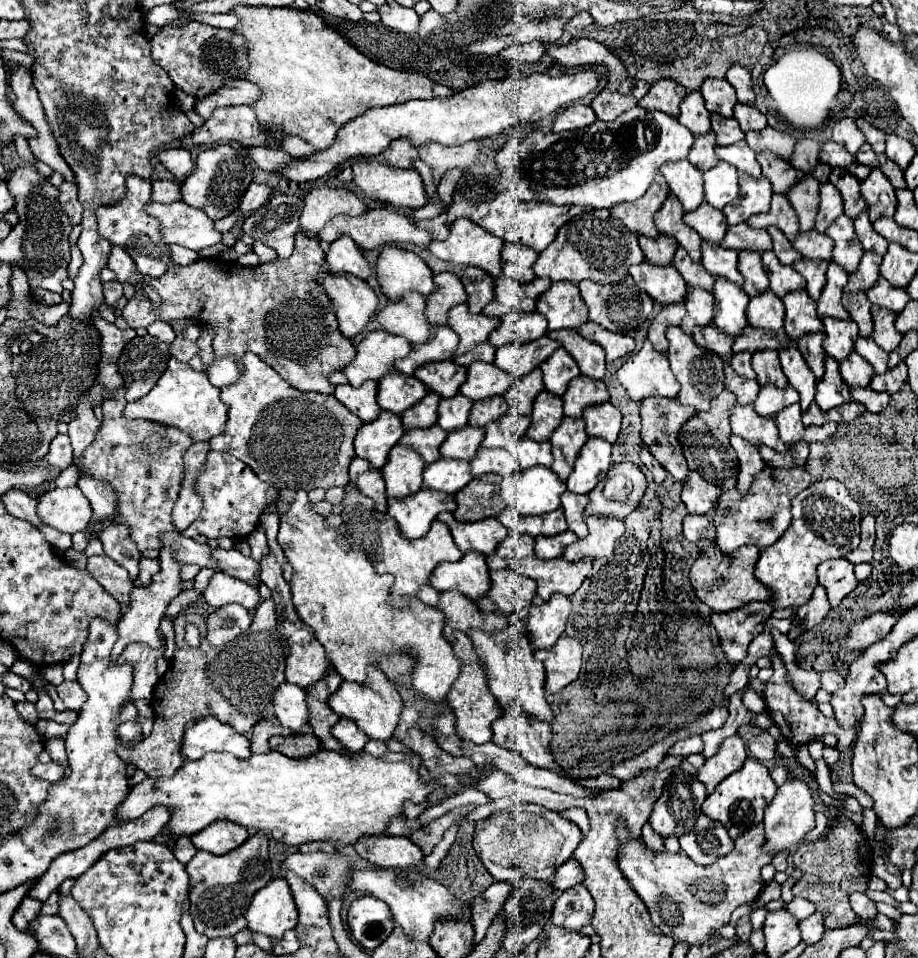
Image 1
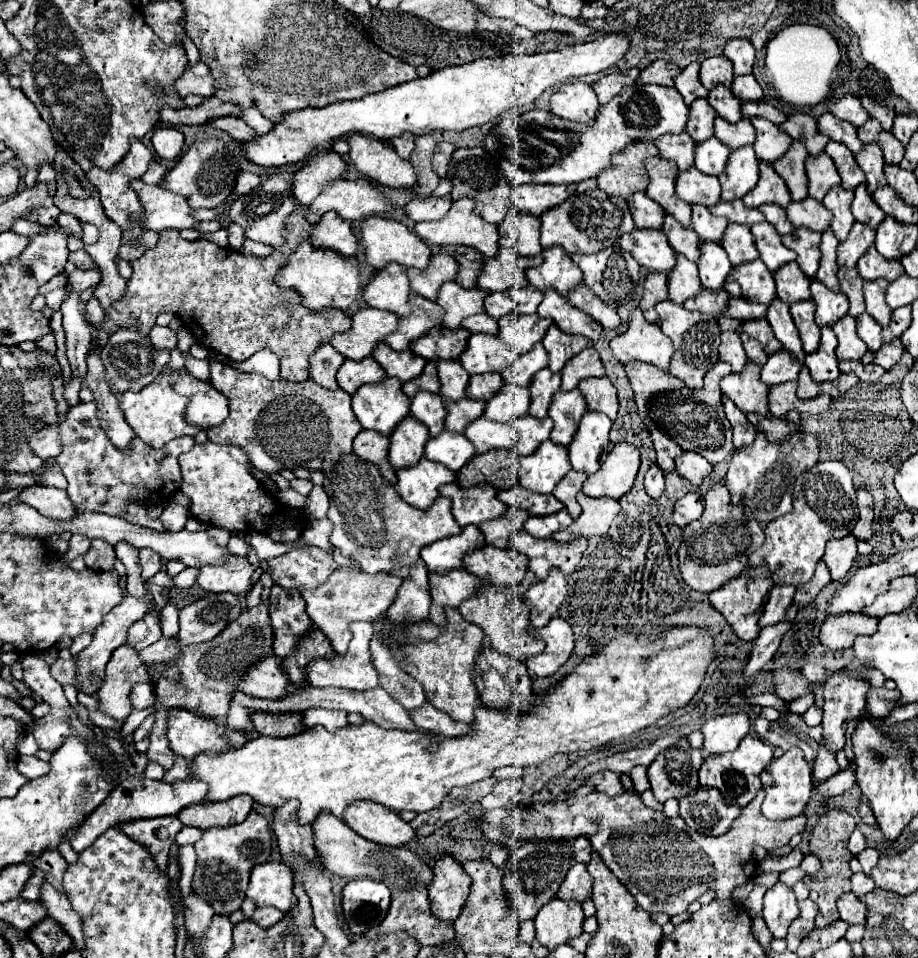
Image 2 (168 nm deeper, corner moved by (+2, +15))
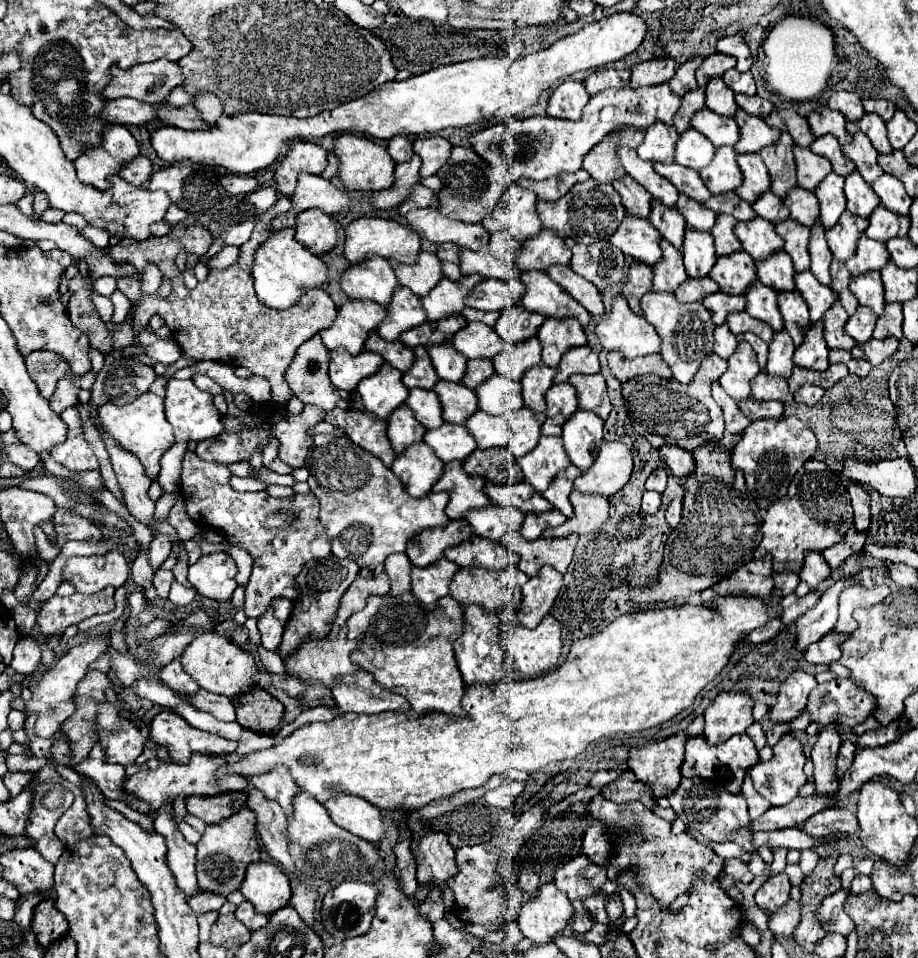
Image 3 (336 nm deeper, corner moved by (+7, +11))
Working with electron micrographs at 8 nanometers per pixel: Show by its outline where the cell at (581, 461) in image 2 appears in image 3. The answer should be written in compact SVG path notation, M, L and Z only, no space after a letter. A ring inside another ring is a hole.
M577 410L563 424L561 438L571 464L585 472L599 454L599 446L603 442L603 420L595 416L595 412Z

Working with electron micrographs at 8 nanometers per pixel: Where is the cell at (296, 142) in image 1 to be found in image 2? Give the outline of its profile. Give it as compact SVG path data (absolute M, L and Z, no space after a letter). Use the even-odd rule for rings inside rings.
M242 108L242 112L240 112L238 118L244 120L250 128L254 128L258 134L266 134L272 128L272 122L266 120L256 108Z

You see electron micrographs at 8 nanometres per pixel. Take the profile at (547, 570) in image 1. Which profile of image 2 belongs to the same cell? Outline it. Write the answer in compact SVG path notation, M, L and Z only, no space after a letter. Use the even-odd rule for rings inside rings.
M524 528L520 532L516 532L514 536L510 536L510 544L512 548L516 548L518 552L528 556L528 570L544 580L550 572L552 566L560 568L564 574L570 574L576 570L582 552L586 550L586 538L578 536L570 542L554 542L552 538L548 540L538 540L534 536L530 536L528 532L524 532Z

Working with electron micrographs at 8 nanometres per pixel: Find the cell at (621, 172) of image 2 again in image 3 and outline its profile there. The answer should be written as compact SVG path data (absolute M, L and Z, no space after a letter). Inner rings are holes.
M623 128L601 140L583 160L583 170L589 172L589 176L599 184L611 184L615 180L621 180L625 170L617 160L617 150L621 146L637 148L643 142L645 132L635 128Z

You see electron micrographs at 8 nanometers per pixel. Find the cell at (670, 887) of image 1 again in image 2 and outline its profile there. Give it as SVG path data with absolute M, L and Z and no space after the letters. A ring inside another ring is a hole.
M760 790L756 794L756 800L752 800L746 808L742 808L742 814L736 820L736 824L732 826L732 830L722 834L720 838L700 836L696 830L688 828L686 822L680 816L668 818L662 812L646 808L644 802L640 800L640 796L634 794L634 792L624 792L624 794L616 796L616 798L610 798L610 796L602 794L602 792L590 792L588 796L570 798L570 800L564 800L564 802L536 802L536 804L528 806L528 808L533 808L531 811L520 808L511 809L508 812L508 816L500 824L494 824L492 828L504 832L505 836L512 838L518 844L520 844L520 834L522 834L524 843L534 841L534 844L540 844L547 840L552 841L552 843L555 842L554 844L569 844L573 839L564 839L567 836L578 838L581 835L588 835L592 847L599 853L604 864L628 888L628 892L636 898L636 902L646 912L664 912L668 916L674 916L674 914L686 912L688 904L698 900L706 890L714 890L718 900L720 898L730 898L732 890L736 886L742 886L742 884L748 882L748 868L750 868L750 880L752 880L752 876L756 872L756 862L754 862L754 856L752 856L752 848L756 844L764 846L766 850L774 850L778 846L786 846L794 834L804 832L806 816L794 816L792 820L784 820L784 822L768 820L760 810L764 796L766 796L764 790ZM560 816L572 816L572 820L576 820L576 823L563 823L567 827L565 836L554 838L554 836L560 836L560 832L554 832L556 820L560 820ZM520 822L522 822L522 826L520 826ZM524 834L532 835L524 839ZM549 836L552 836L552 838L549 838Z

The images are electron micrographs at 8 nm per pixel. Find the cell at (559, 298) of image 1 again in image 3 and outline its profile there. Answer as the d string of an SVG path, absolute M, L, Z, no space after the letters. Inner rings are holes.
M541 230L535 238L527 240L527 244L523 242L521 250L515 256L515 264L521 272L529 270L547 272L549 266L555 264L567 266L569 262L571 262L571 250L551 230Z

